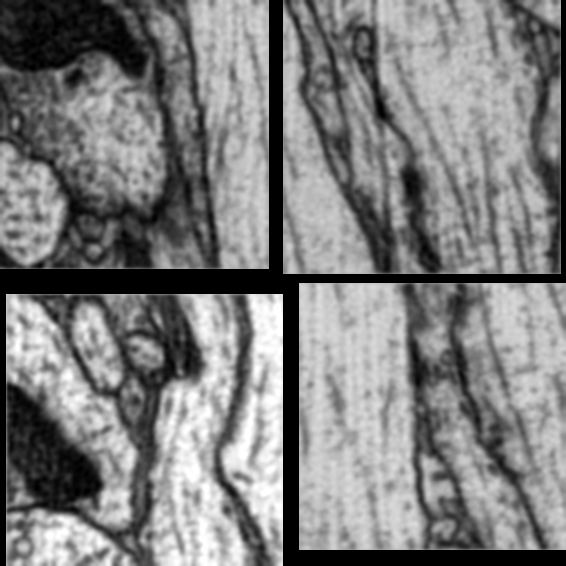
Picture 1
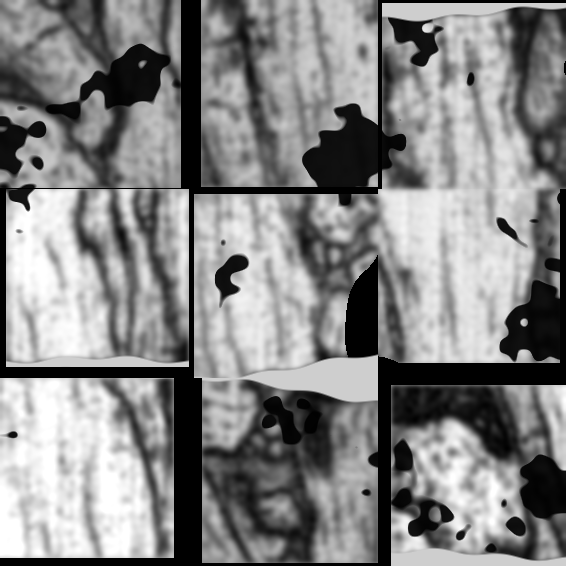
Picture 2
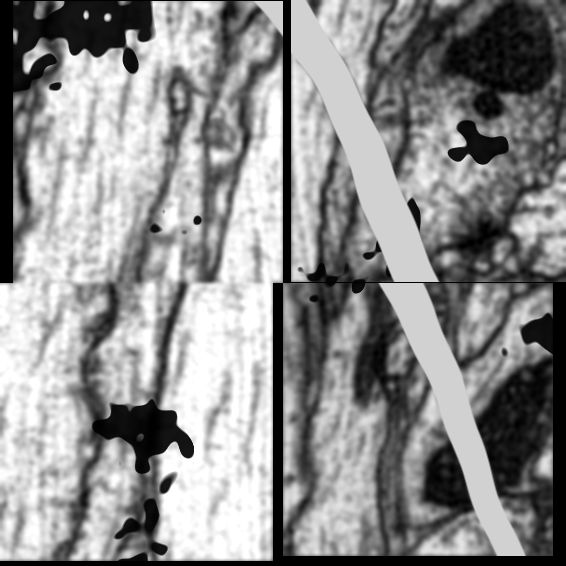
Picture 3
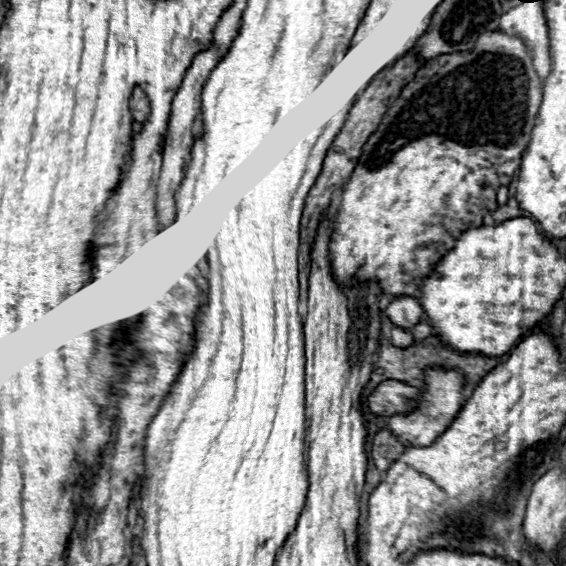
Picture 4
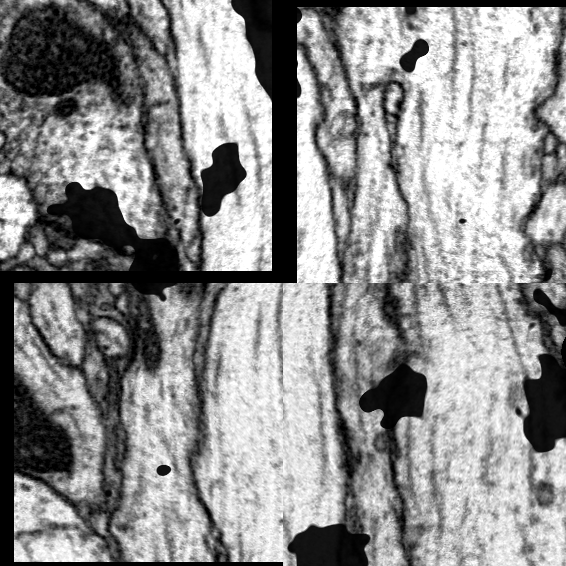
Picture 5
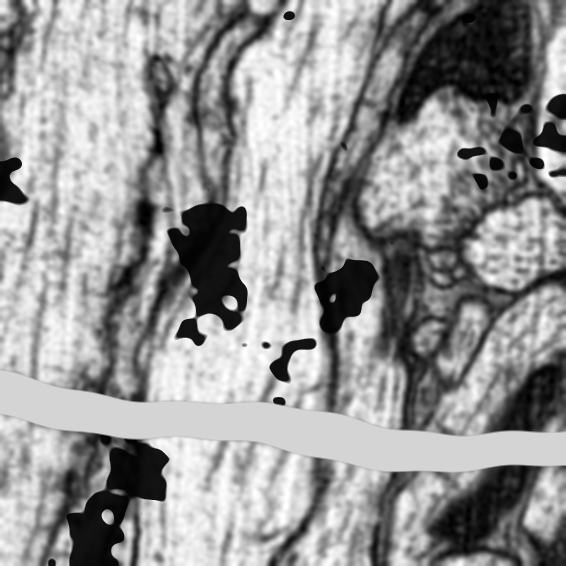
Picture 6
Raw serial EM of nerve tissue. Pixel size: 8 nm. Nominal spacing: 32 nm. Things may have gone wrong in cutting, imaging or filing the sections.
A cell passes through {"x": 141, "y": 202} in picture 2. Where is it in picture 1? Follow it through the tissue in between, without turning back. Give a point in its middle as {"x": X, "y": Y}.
{"x": 363, "y": 51}

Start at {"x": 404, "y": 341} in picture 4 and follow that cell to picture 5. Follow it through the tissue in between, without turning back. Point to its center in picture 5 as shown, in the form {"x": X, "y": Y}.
{"x": 58, "y": 258}

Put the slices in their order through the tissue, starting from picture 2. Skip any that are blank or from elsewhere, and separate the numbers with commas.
2, 4, 6, 1, 5, 3

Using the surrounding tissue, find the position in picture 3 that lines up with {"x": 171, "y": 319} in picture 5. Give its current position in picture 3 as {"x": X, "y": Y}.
{"x": 348, "y": 332}

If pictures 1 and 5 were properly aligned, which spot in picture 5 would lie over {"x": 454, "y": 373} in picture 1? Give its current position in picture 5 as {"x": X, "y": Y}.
{"x": 386, "y": 461}

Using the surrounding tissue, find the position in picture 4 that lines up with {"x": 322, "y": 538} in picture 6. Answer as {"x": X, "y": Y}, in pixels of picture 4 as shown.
{"x": 312, "y": 539}

